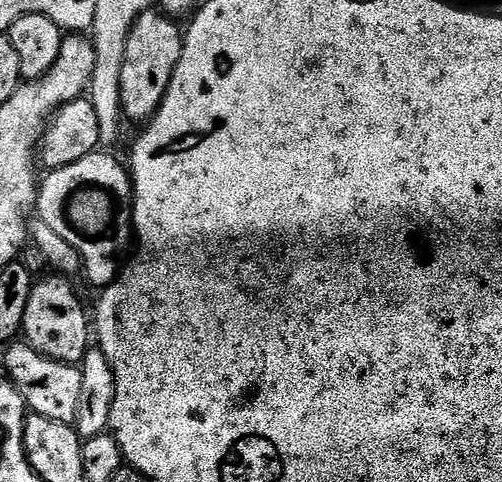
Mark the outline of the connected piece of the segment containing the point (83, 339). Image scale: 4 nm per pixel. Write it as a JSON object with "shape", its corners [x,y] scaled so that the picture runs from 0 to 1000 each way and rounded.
{"shape":[[[116,571],[80,575],[66,585],[60,624],[52,624],[52,658],[48,660],[46,701],[80,737],[114,745],[118,753],[157,757],[167,749],[167,737],[179,724],[179,654],[167,647],[151,604],[133,577]]]}

